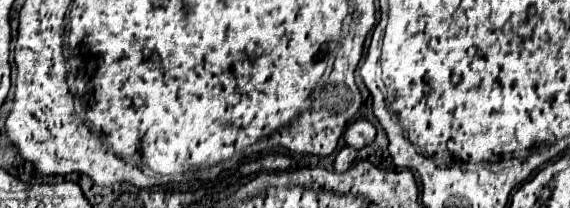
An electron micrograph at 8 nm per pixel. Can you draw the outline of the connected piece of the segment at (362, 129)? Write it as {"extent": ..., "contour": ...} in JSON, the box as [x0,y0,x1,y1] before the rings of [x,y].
{"extent":[344,118,376,148],"contour":[[[360,118],[356,122],[350,122],[348,128],[344,130],[344,140],[348,146],[354,146],[354,148],[362,148],[366,144],[370,144],[376,136],[376,128],[366,120],[366,118]]]}

